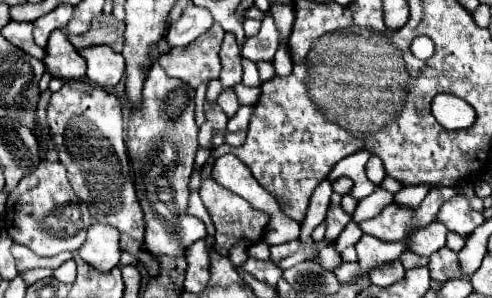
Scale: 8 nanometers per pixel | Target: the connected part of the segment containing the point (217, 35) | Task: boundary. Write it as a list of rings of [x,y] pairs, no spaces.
[[[213,25],[201,39],[185,47],[175,47],[163,55],[157,63],[165,67],[165,73],[177,77],[191,87],[197,87],[203,81],[219,77],[219,41],[223,41],[225,31],[221,25]]]

